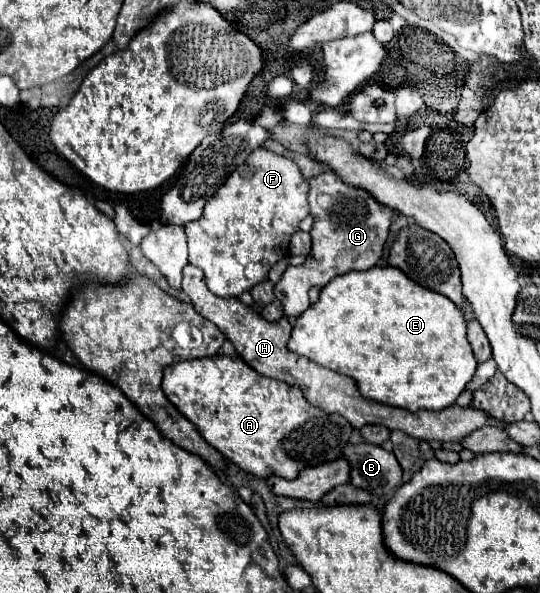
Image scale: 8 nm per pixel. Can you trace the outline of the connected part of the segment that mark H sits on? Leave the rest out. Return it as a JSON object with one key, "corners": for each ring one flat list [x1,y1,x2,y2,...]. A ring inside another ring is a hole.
{"corners":[[187,265,183,269,183,291,189,295,193,307,205,319,215,323,219,327,219,331,233,343,237,355,249,367,253,367,257,373,261,373,265,377,283,381,287,385,297,385,311,405,315,405,315,407,319,407,327,413,343,415,355,429,361,429,363,425,369,425,369,423,377,423,377,425,385,425,391,431,393,429,405,431,407,435,417,437,421,441,425,441,425,439,427,441,459,441,461,437,465,437,467,433,471,433,471,431,475,431,483,425,505,427,505,423,491,421,485,413,479,413,477,409,471,409,471,407,463,409,459,405,451,405,443,411,421,409,421,411,411,413,411,411,405,411,405,409,397,409,397,407,389,407,389,405,383,405,383,403,369,401,369,399,361,397,357,385,349,377,339,375,335,371,329,371,329,369,309,361,307,357,301,357,301,355,291,353,287,349,287,339,291,337,291,323,287,321,287,317,281,317,279,321,271,323,271,321,265,321,259,311,247,307,245,303,241,303,235,297,223,299,219,295,213,295,205,285,203,273,195,265],[435,437,445,437,445,439,435,439]]}

